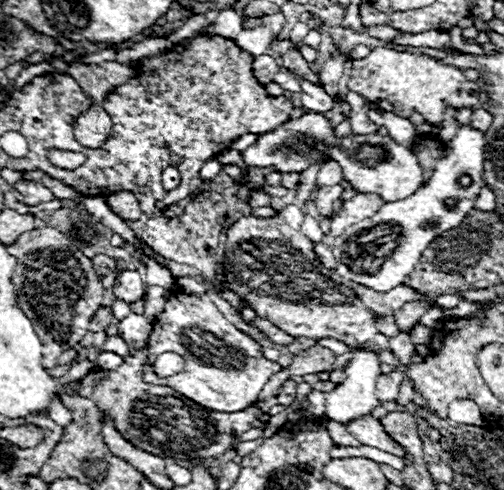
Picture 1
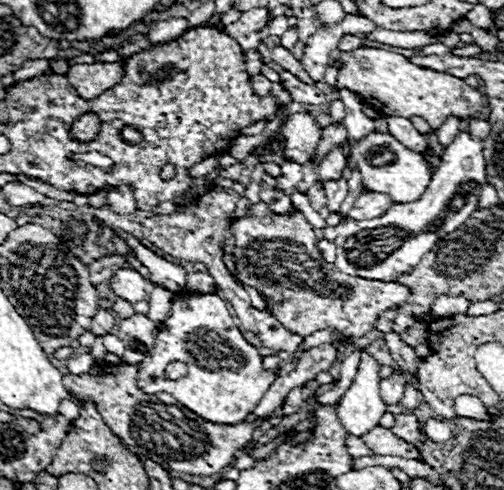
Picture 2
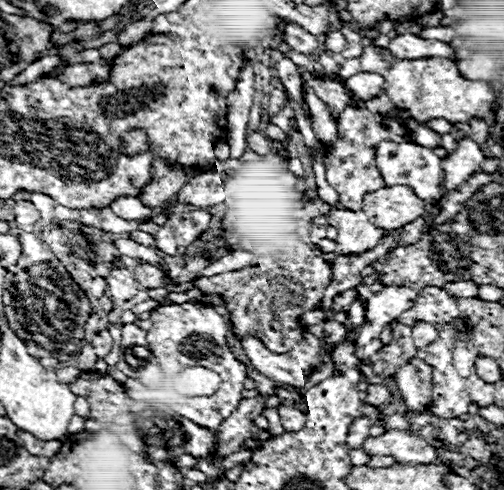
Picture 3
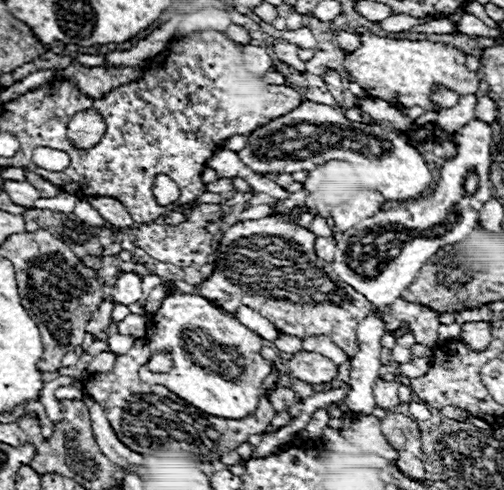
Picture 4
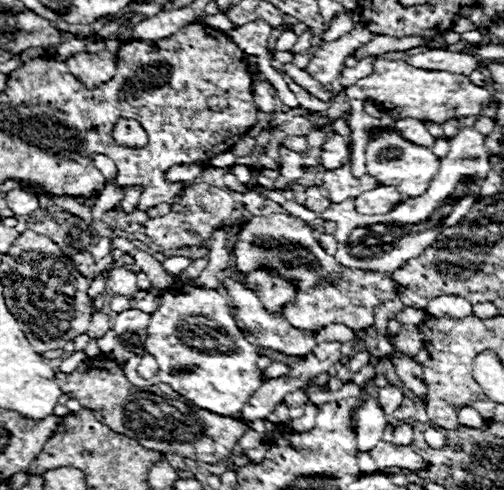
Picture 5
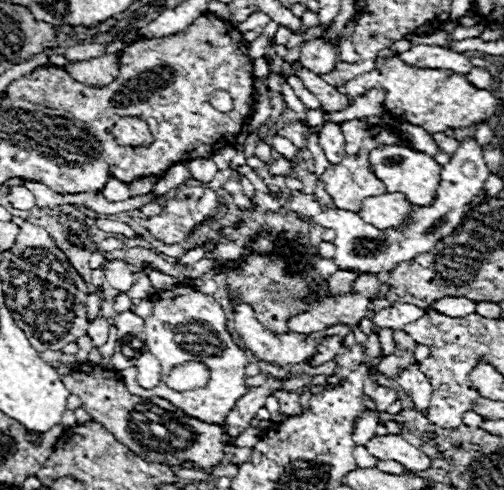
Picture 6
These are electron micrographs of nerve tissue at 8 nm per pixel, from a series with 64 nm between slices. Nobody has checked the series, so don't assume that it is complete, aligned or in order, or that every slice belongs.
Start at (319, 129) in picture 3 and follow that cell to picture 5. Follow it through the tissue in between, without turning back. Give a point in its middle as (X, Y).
(334, 155)

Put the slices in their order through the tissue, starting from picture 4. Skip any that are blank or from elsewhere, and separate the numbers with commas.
4, 1, 2, 5, 6, 3

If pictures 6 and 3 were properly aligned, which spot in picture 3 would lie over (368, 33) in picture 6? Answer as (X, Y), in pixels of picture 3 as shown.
(356, 18)

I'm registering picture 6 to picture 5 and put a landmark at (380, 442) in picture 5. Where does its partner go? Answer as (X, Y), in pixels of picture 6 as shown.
(373, 432)

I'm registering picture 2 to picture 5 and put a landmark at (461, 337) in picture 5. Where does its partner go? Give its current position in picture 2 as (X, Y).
(464, 332)

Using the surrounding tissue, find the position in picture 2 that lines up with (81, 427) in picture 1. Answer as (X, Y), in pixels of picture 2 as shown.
(86, 420)

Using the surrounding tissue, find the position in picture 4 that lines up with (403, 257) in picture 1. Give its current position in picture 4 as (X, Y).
(404, 268)

